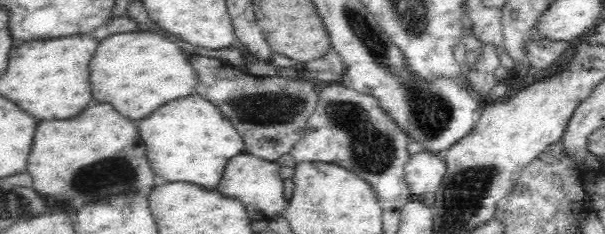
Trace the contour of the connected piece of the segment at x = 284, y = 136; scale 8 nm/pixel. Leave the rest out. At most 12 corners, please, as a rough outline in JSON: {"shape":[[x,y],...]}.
{"shape":[[331,47],[305,78],[254,76],[185,54],[193,93],[212,101],[244,141],[275,161],[304,135],[316,83],[339,82]]}

